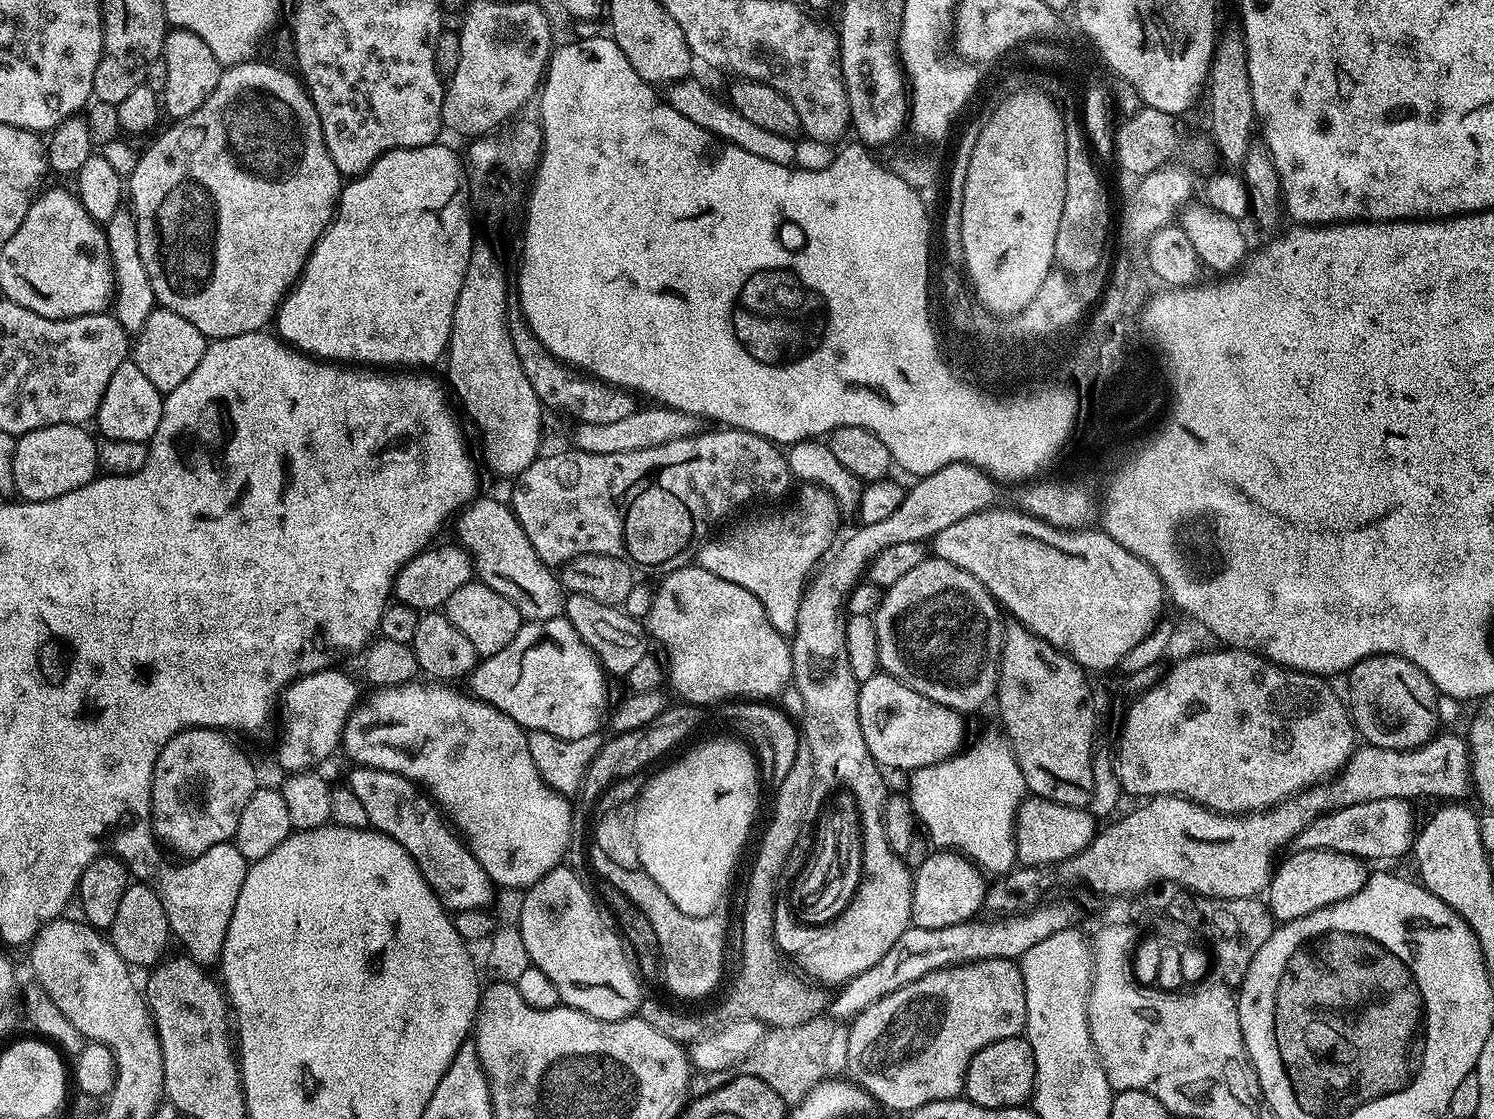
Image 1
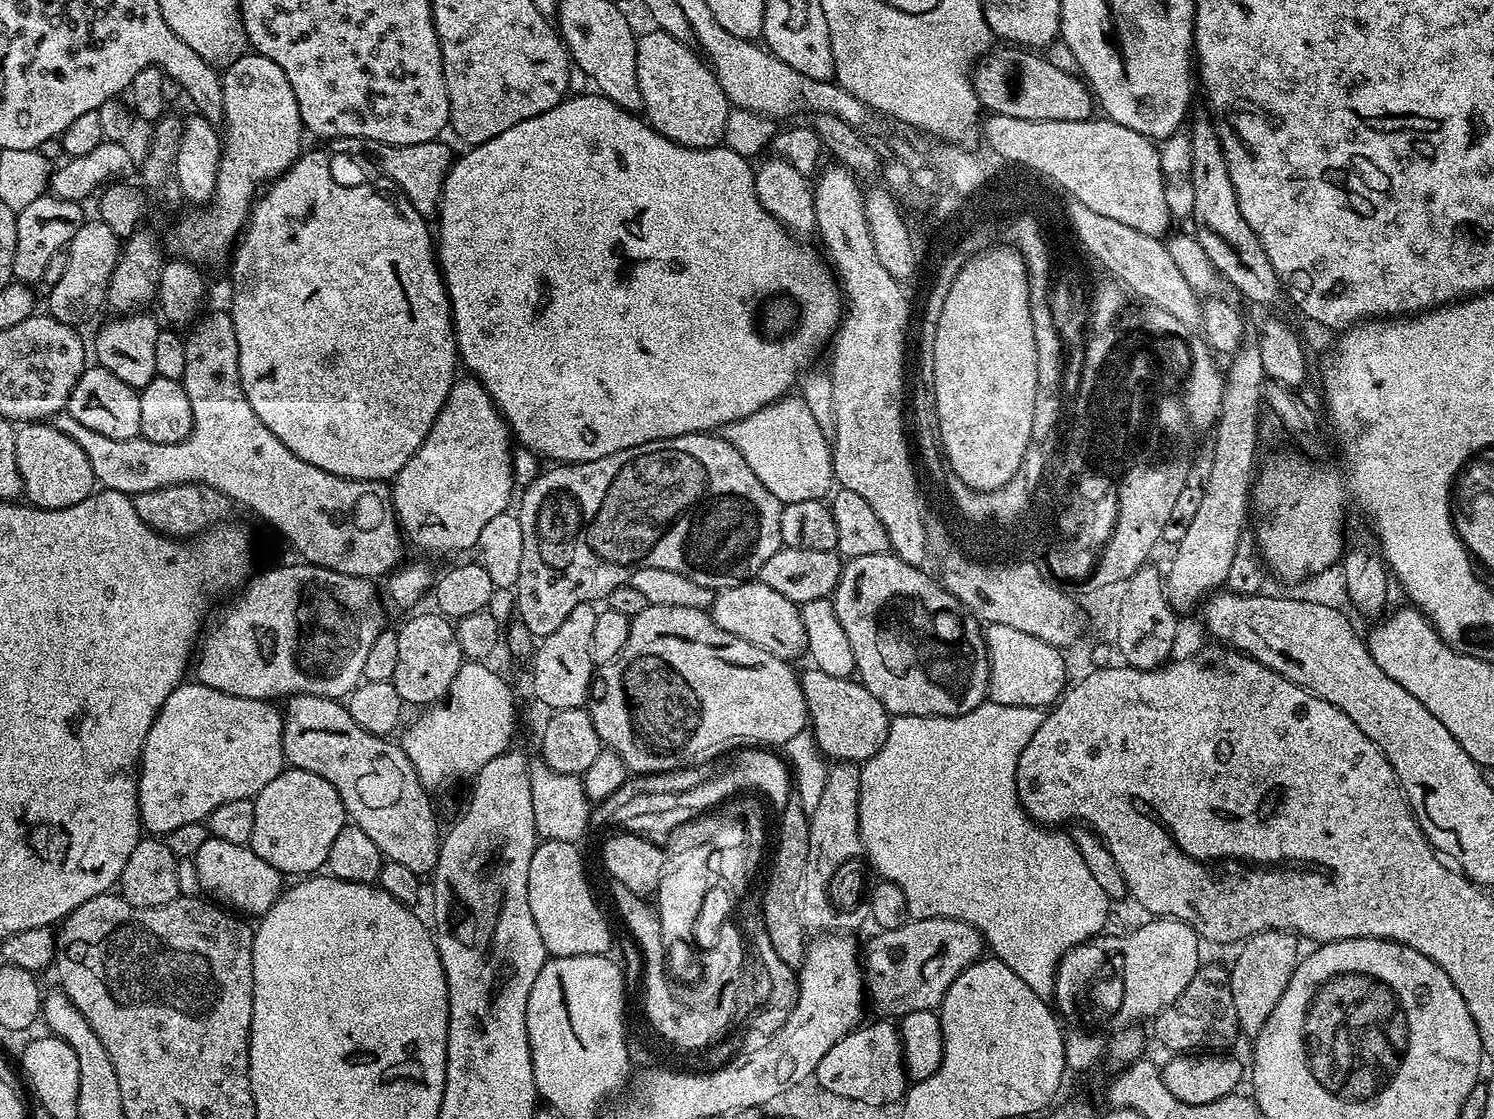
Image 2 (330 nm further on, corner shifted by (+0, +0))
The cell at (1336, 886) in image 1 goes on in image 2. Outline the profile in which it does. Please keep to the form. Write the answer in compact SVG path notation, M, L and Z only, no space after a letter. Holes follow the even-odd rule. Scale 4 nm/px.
M1259 932L1239 945L1240 953L1230 964L1228 985L1234 994L1234 1010L1238 1010L1238 1026L1241 1033L1254 1038L1266 1026L1266 1018L1274 1014L1278 998L1286 994L1286 986L1302 959L1297 937L1290 932Z

